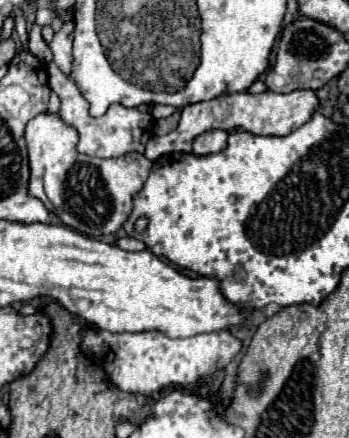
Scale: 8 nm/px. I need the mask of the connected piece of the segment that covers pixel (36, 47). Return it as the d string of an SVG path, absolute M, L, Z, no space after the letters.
M34 23L34 27L32 27L32 31L30 31L30 53L36 57L36 59L40 59L42 63L50 63L52 61L52 51L50 51L50 47L46 45L46 41L42 39L42 35L40 35L40 27Z

